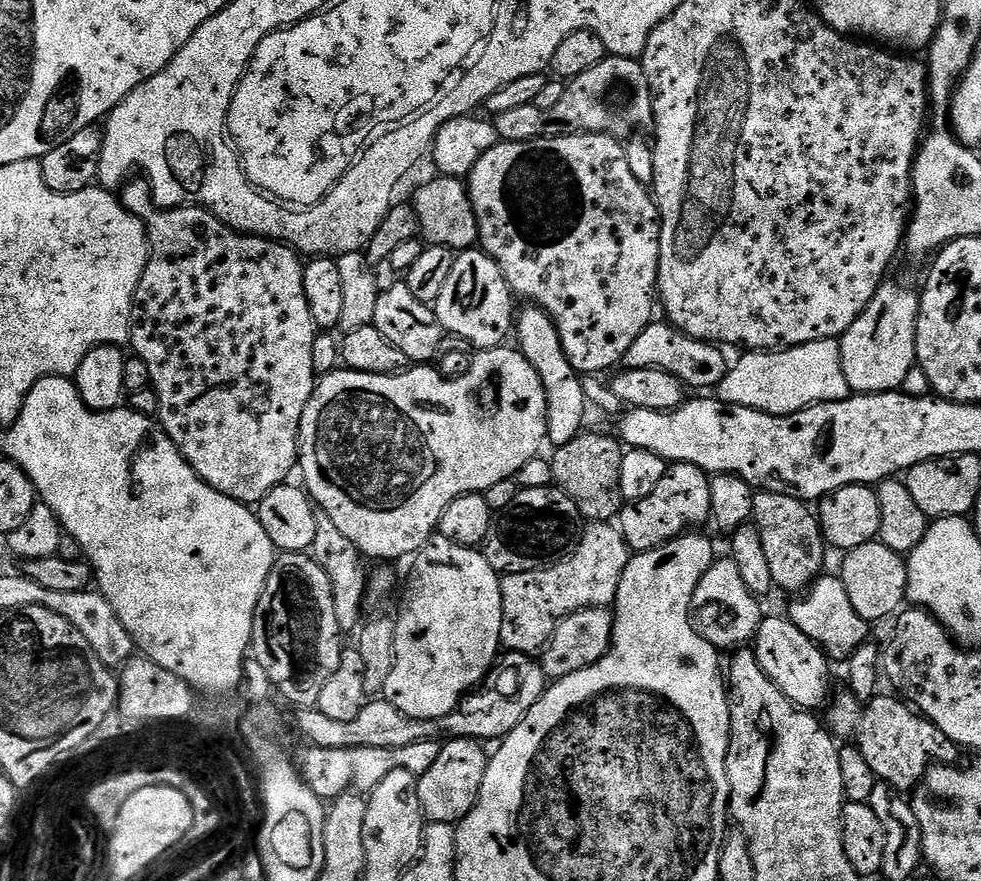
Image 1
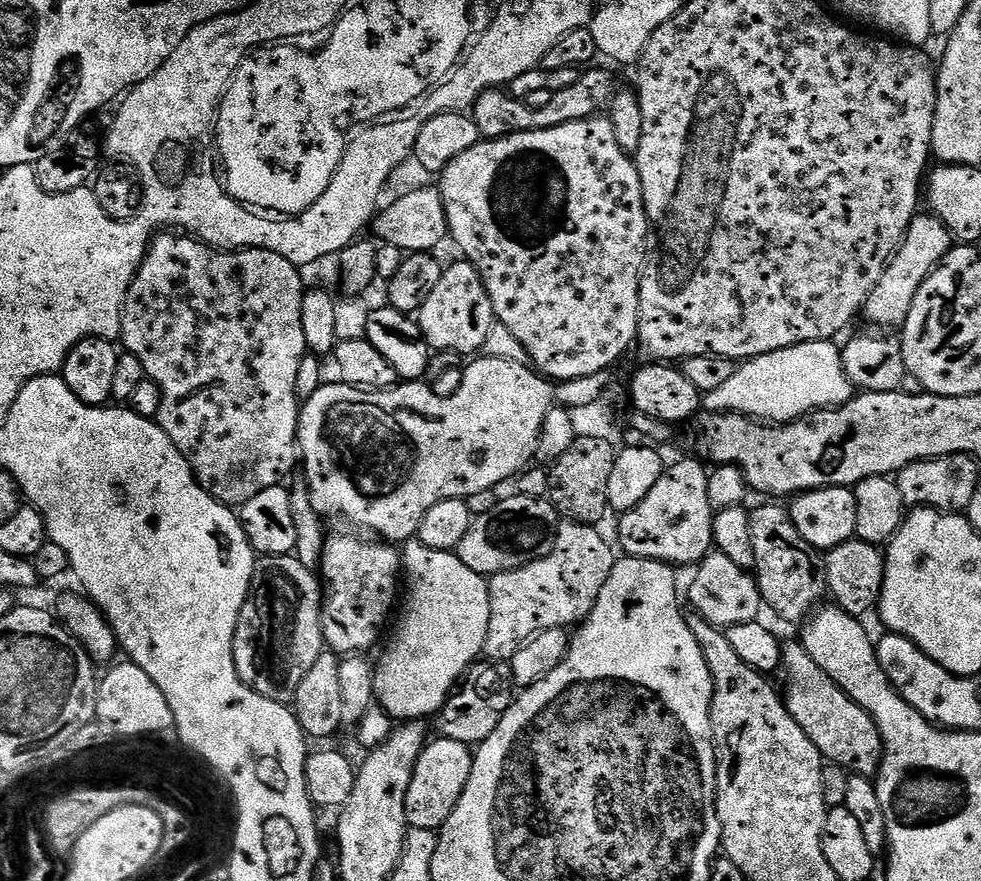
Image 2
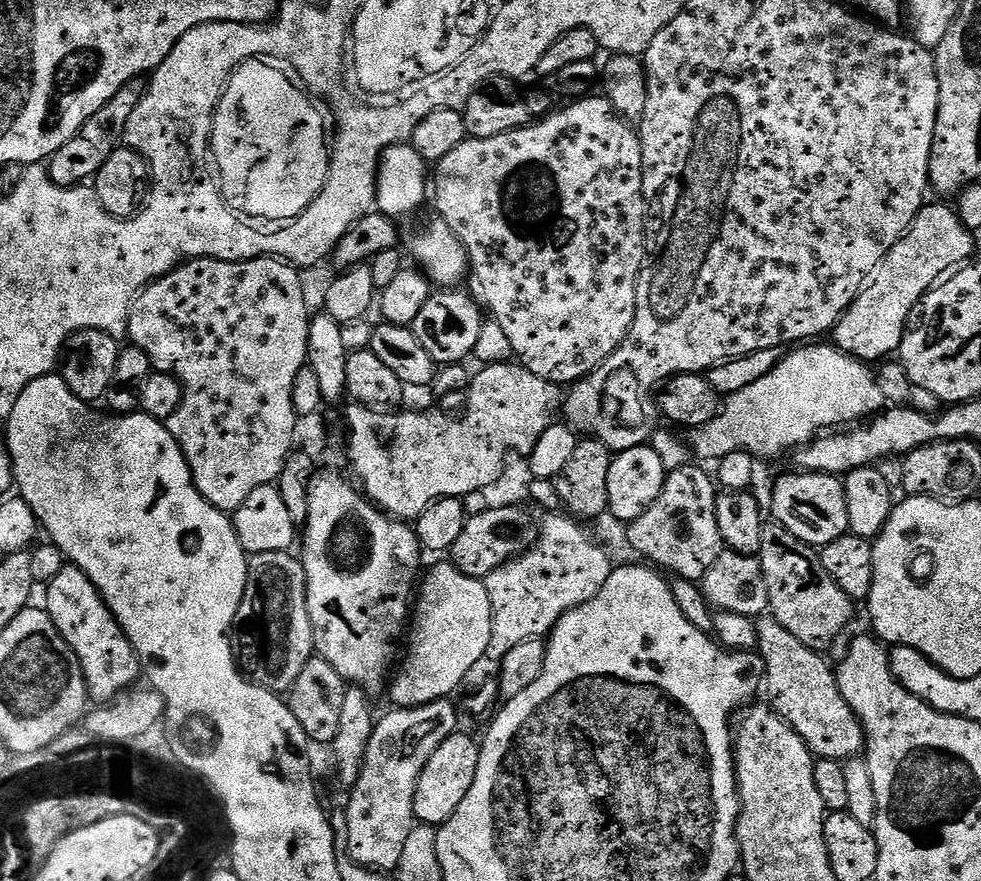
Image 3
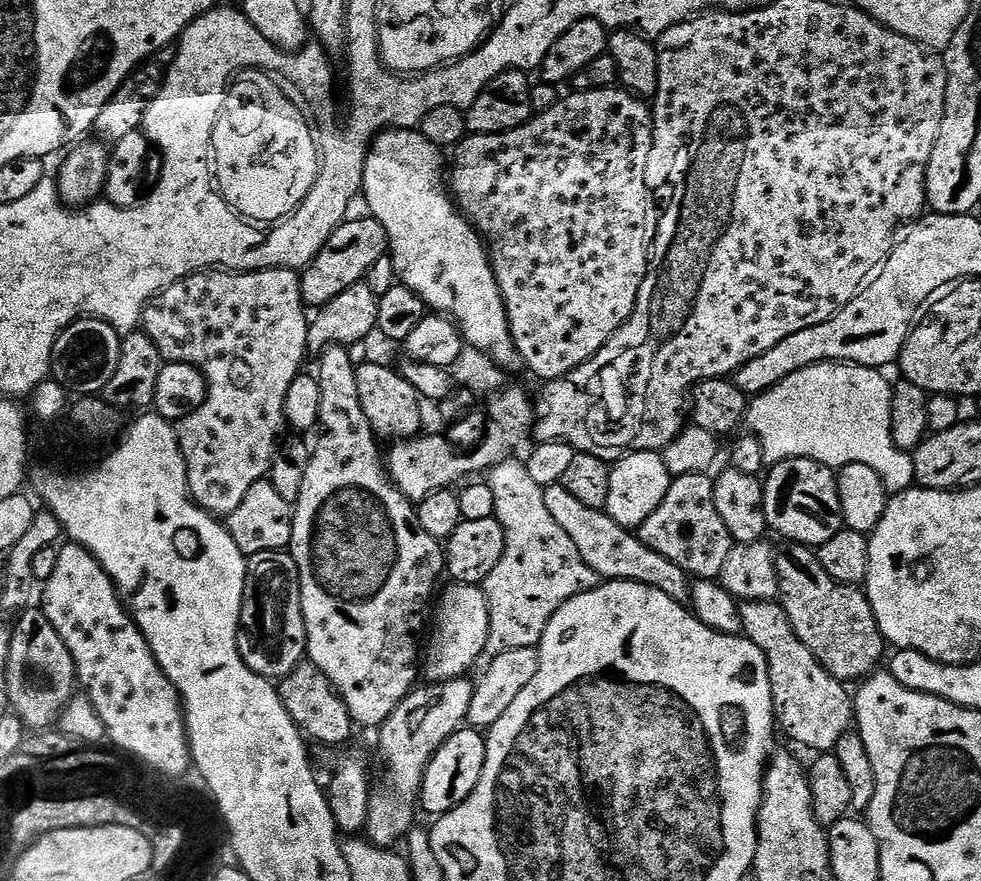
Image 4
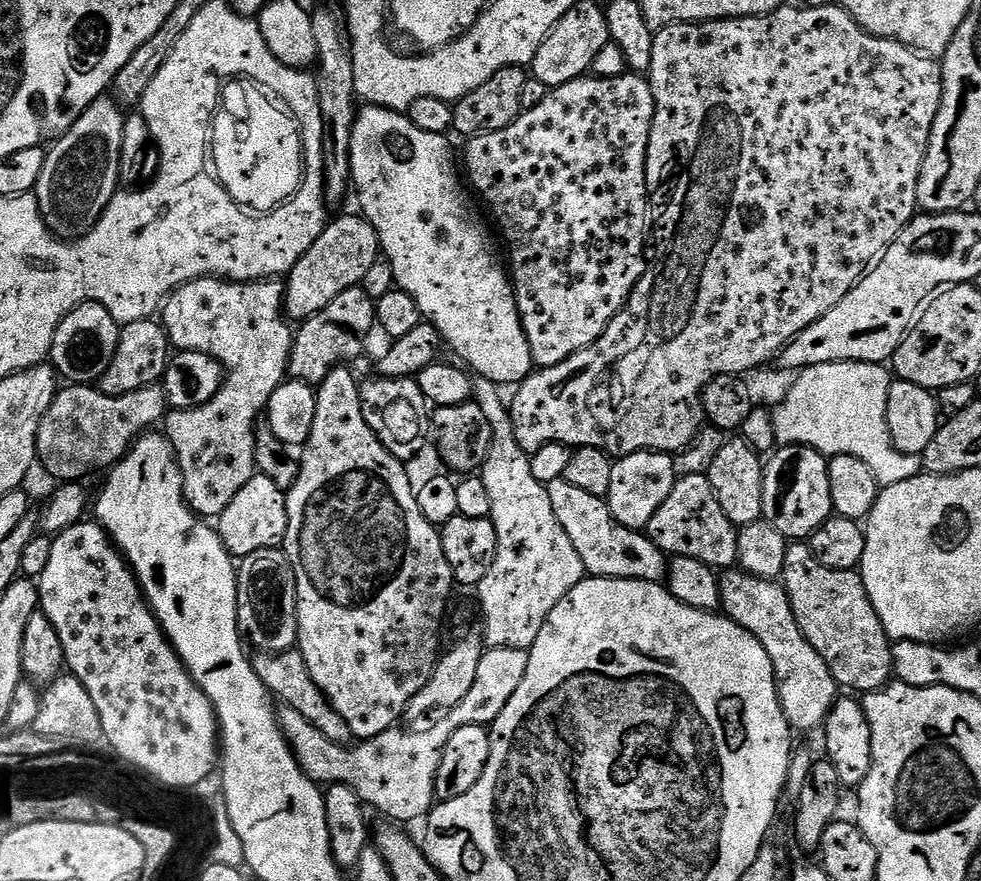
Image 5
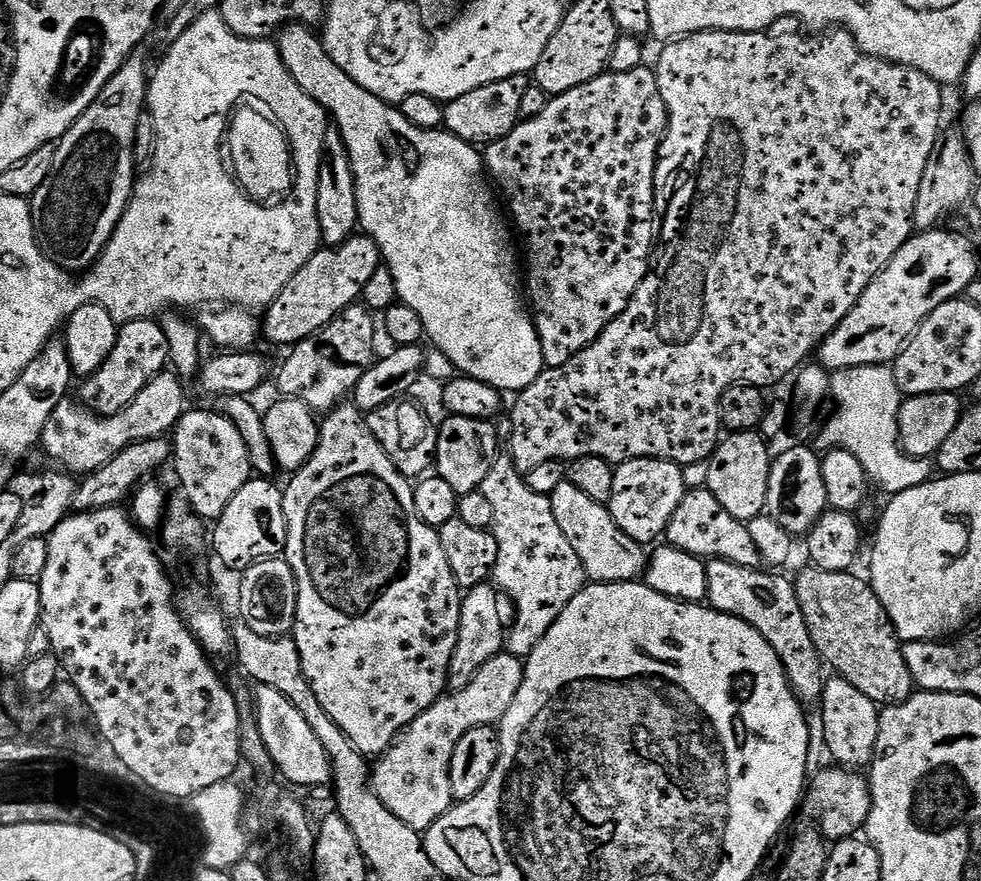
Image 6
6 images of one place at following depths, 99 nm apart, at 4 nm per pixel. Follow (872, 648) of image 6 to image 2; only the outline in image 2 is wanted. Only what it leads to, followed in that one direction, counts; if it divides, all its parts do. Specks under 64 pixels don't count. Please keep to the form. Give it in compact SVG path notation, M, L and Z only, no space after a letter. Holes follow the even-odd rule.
M764 502L761 508L755 509L753 507L750 512L750 543L754 545L756 585L760 587L763 603L768 608L772 607L782 619L804 622L813 615L814 609L821 603L819 600L826 596L828 592L828 583L824 573L824 561L818 549L810 546L810 542L806 542L797 534L787 507L781 506L779 508L776 504L779 503Z

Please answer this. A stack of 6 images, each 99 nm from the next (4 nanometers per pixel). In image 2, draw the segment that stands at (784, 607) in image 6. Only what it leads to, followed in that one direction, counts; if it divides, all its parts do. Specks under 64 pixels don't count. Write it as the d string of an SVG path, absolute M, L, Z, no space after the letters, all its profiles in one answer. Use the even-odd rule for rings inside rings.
M785 643L782 648L782 672L788 675L788 689L783 689L782 699L789 714L802 726L806 738L814 742L825 761L839 764L857 776L875 777L880 771L880 757L884 743L878 734L874 718L858 702L854 702L829 678L826 670L810 658L803 643Z

